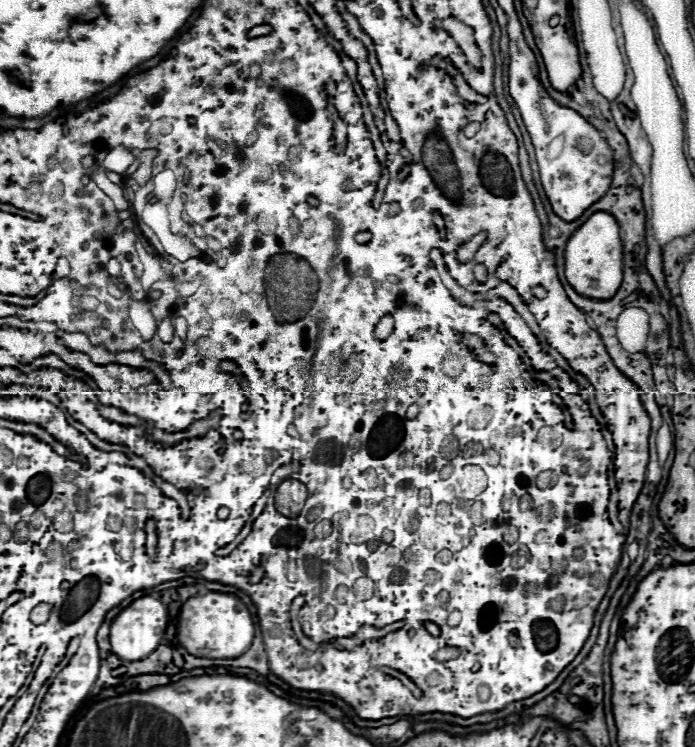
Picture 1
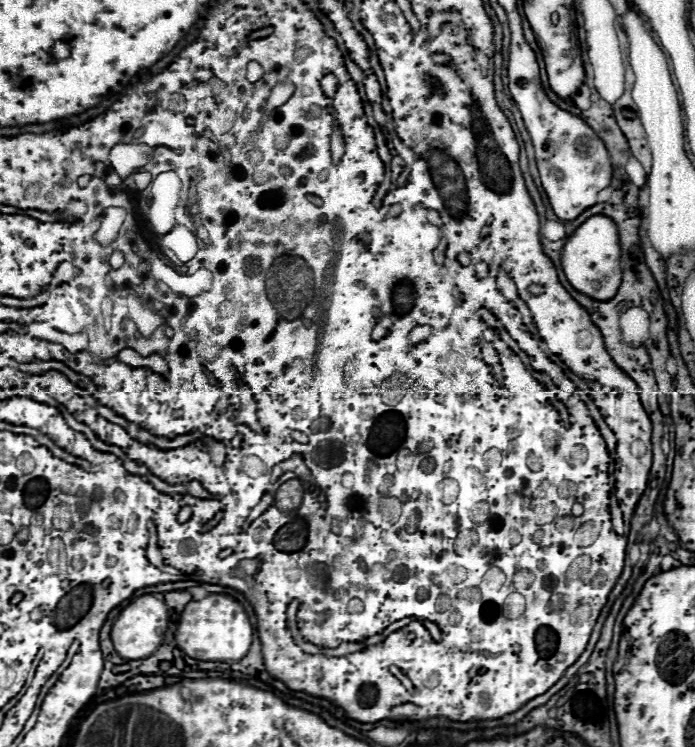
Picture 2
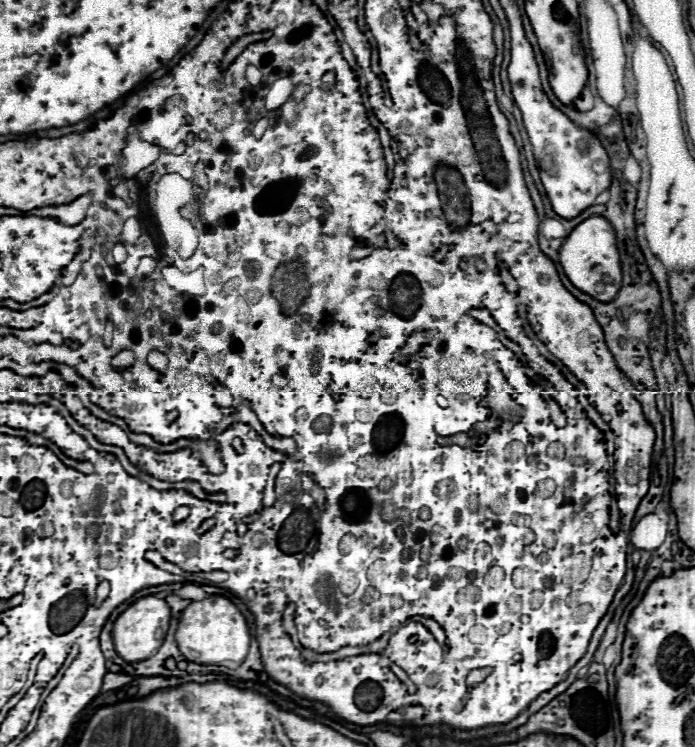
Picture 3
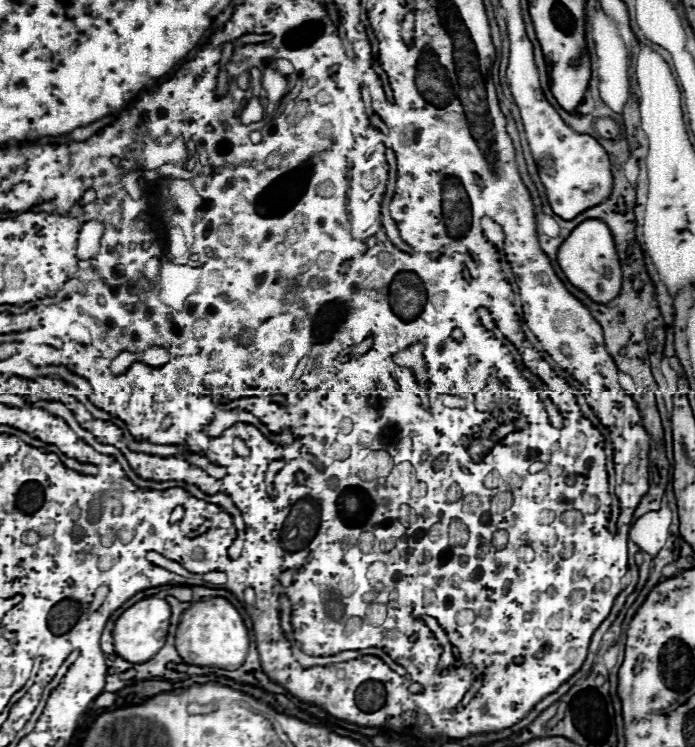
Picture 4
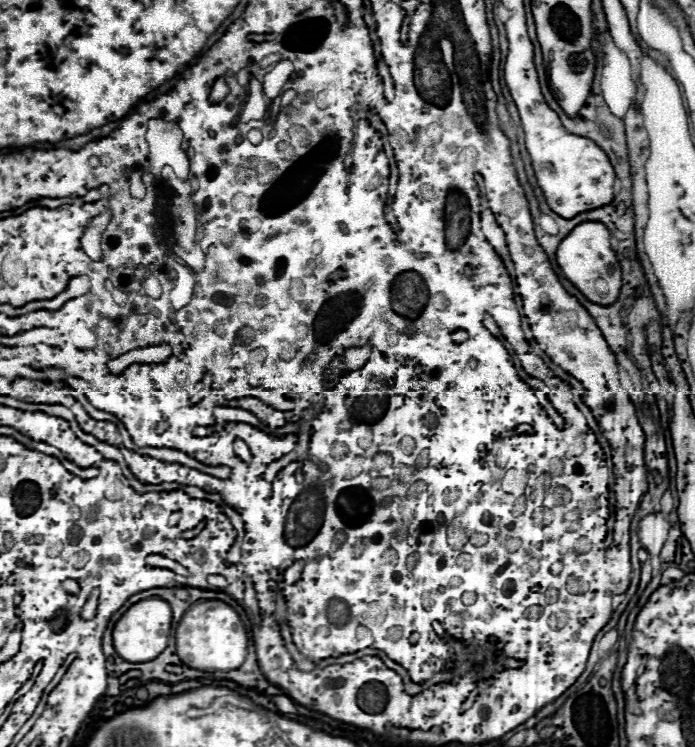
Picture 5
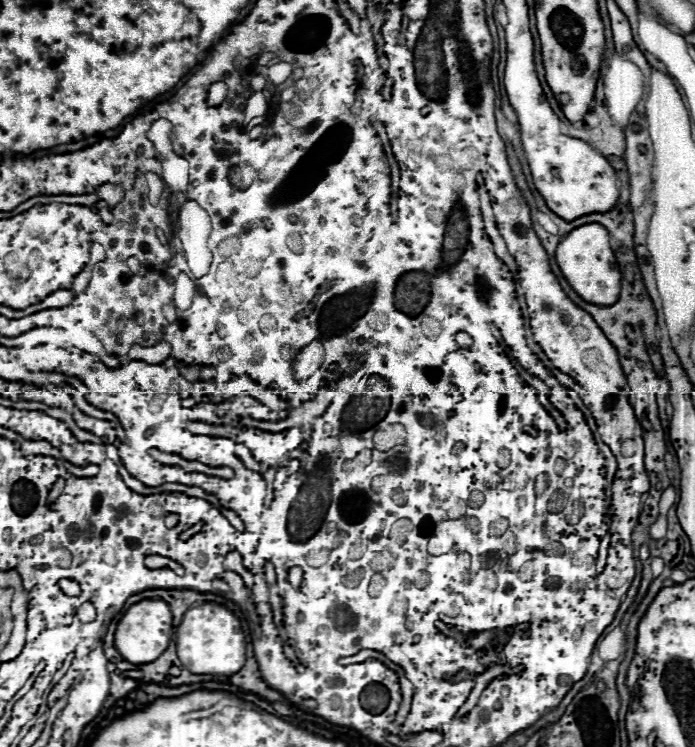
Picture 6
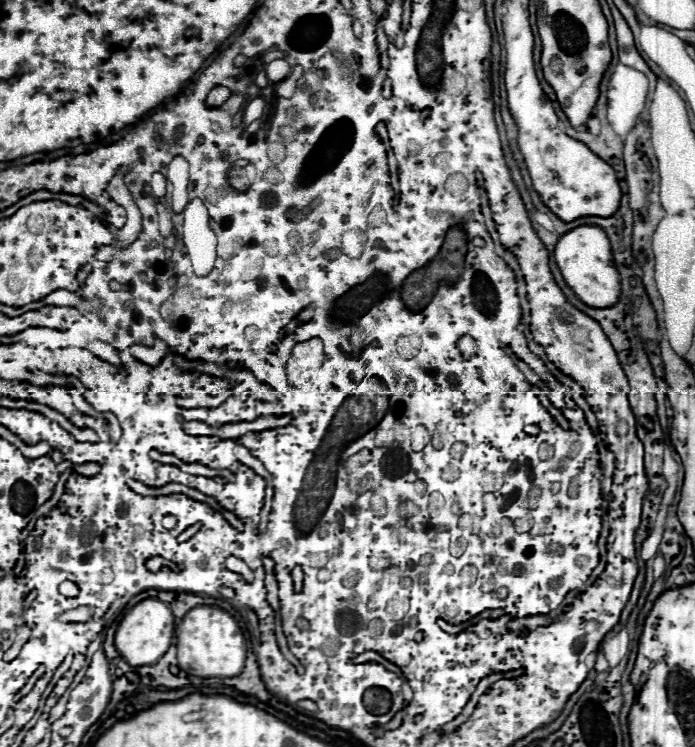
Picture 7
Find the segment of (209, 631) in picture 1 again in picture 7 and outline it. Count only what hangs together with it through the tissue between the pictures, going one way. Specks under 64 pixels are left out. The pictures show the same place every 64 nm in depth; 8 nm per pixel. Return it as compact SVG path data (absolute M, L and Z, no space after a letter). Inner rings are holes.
M198 606L192 608L182 622L176 626L178 638L178 664L184 672L202 678L228 678L242 672L246 660L246 644L244 634L238 622L222 608L214 606Z

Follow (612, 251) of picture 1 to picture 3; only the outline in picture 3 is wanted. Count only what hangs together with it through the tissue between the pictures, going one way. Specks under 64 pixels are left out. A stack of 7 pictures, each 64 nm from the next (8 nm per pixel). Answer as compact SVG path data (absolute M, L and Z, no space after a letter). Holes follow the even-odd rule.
M594 216L578 224L570 236L564 240L560 248L560 264L568 276L568 280L588 296L596 300L612 300L620 290L622 270L620 270L620 254L616 248L614 228L602 216Z

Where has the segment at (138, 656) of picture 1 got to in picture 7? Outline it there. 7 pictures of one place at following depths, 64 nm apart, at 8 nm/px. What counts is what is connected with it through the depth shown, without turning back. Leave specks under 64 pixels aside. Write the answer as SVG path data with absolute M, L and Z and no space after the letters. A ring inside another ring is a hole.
M142 600L136 604L124 618L116 630L116 648L120 656L134 668L140 664L156 664L160 656L170 648L174 636L174 614L166 602L160 600Z

